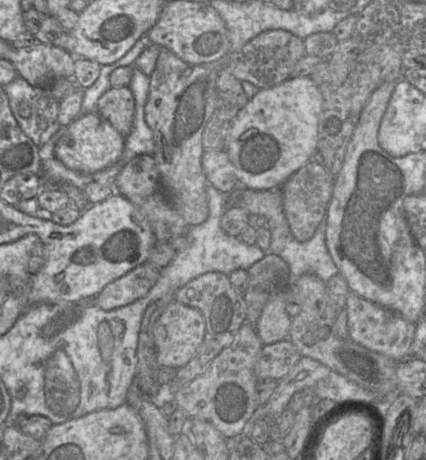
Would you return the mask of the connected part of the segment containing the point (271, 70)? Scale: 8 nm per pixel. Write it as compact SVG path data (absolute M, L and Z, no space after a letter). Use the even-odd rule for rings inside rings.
M268 30L232 54L226 69L239 81L248 81L259 89L265 89L287 80L295 64L305 55L303 39L285 30Z

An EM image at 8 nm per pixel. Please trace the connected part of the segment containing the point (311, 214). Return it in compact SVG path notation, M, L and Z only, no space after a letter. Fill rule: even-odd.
M310 161L296 171L279 188L283 209L291 233L299 242L308 241L315 234L321 221L326 217L334 188L334 178L322 163Z

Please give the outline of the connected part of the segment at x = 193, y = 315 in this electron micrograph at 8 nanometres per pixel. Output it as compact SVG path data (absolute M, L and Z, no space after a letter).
M173 301L161 313L153 327L157 364L160 367L176 369L185 366L199 350L204 340L205 331L206 323L199 310Z

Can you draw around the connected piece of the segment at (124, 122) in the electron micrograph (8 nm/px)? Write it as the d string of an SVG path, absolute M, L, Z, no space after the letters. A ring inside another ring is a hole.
M128 86L108 89L98 100L97 113L126 137L133 125L135 99Z

